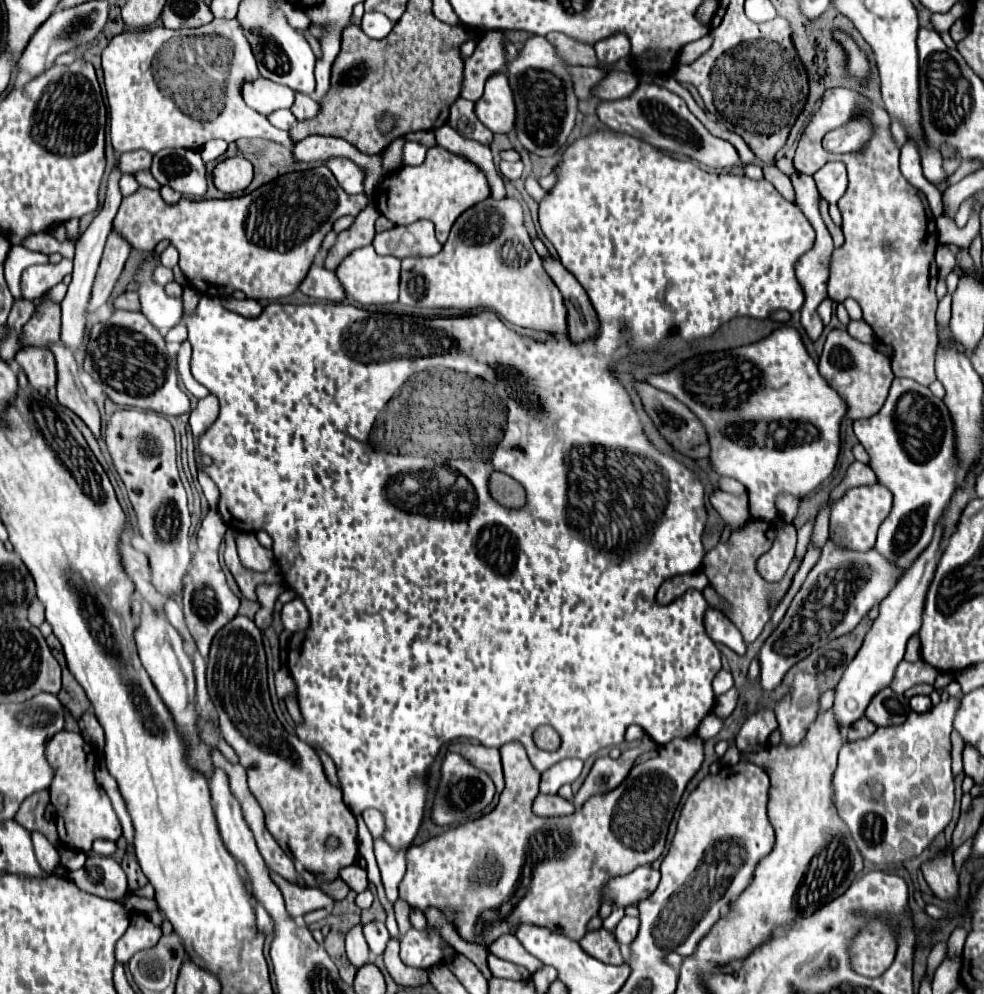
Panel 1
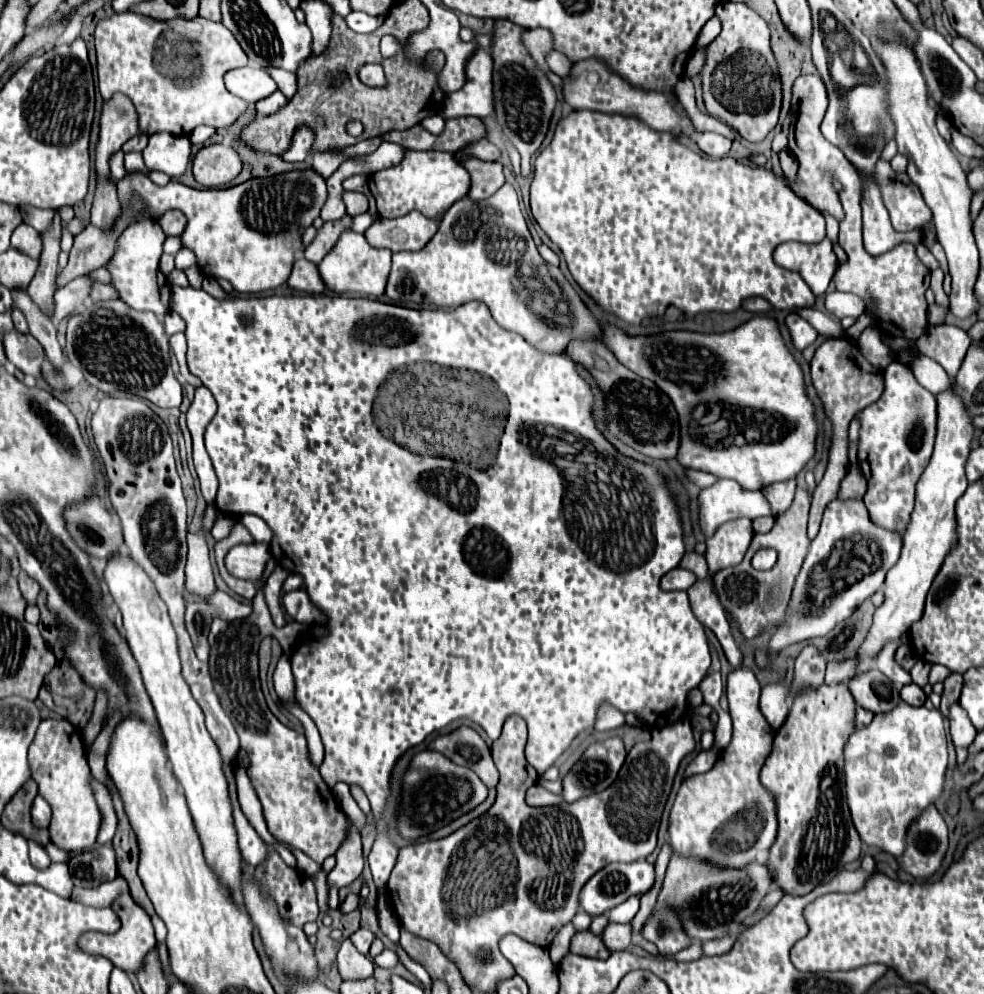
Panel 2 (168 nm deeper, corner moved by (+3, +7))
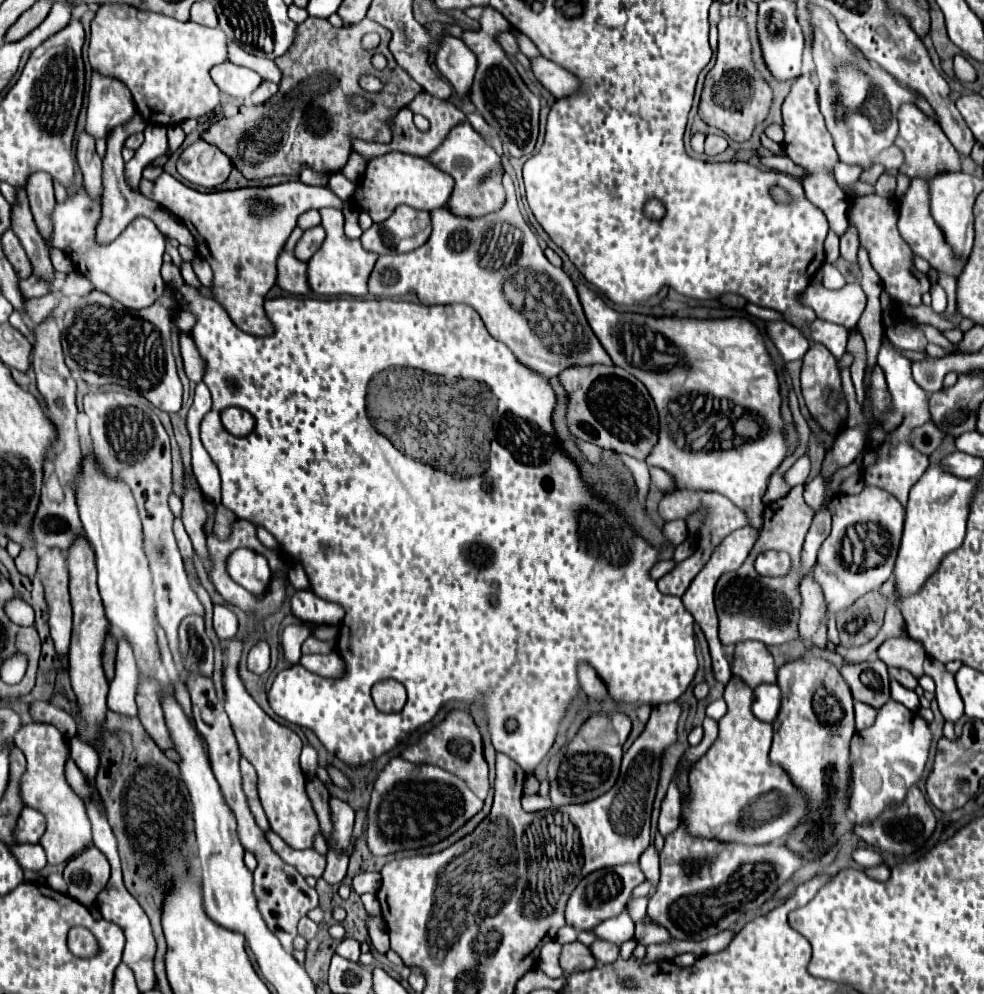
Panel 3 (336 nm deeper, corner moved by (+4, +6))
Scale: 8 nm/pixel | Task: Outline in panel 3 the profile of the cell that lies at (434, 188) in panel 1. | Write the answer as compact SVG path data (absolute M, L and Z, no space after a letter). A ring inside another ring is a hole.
M388 152L384 156L378 156L376 160L370 160L366 166L366 174L362 178L360 194L362 200L358 200L360 210L368 210L374 222L384 222L392 216L392 212L400 206L412 206L416 210L436 210L440 206L446 206L454 190L454 178L440 168L436 168L428 158L422 156L410 156L404 152Z

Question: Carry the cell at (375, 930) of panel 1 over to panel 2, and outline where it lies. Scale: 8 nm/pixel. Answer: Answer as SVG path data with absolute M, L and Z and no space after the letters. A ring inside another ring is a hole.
M359 929L359 931L353 933L349 939L351 939L351 943L359 949L359 953L369 955L369 945L371 945L371 941L375 939L375 935L373 935L369 929Z

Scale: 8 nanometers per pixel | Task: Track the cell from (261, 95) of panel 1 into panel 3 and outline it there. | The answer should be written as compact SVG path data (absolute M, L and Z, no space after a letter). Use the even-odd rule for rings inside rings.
M224 62L220 66L214 66L210 76L222 92L226 92L234 98L248 98L262 84L260 74L252 72L250 68L236 66L232 62Z

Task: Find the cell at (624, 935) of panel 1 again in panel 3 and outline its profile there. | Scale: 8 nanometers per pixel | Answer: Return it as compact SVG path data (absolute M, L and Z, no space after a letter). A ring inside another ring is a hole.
M596 940L592 946L590 946L594 958L602 964L608 964L612 960L616 960L620 956L620 946L614 944L614 942L608 942L608 940Z

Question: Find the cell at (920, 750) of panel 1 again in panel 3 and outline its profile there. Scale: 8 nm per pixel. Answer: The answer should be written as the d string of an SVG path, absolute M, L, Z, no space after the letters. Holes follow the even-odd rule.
M888 700L876 716L876 722L854 734L850 744L852 762L852 796L850 796L850 818L854 824L864 826L876 820L886 808L902 804L912 786L916 786L924 774L932 748L932 730L928 722L908 710L906 706Z

